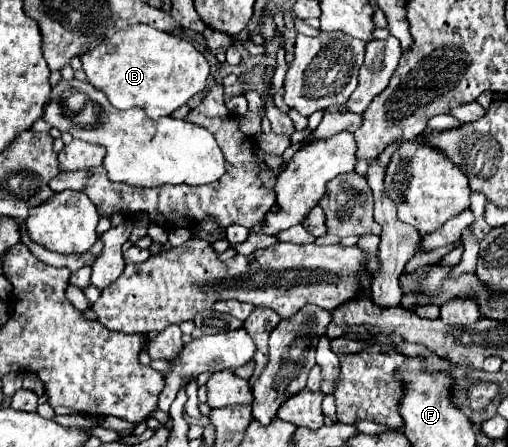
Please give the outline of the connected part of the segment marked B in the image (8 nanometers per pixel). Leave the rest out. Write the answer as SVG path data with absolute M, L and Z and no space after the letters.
M148 24L128 26L128 30L118 30L104 38L94 50L82 56L82 68L88 82L106 92L112 106L120 110L142 106L152 120L170 116L184 106L194 94L206 88L210 76L210 64L202 52L180 36Z

